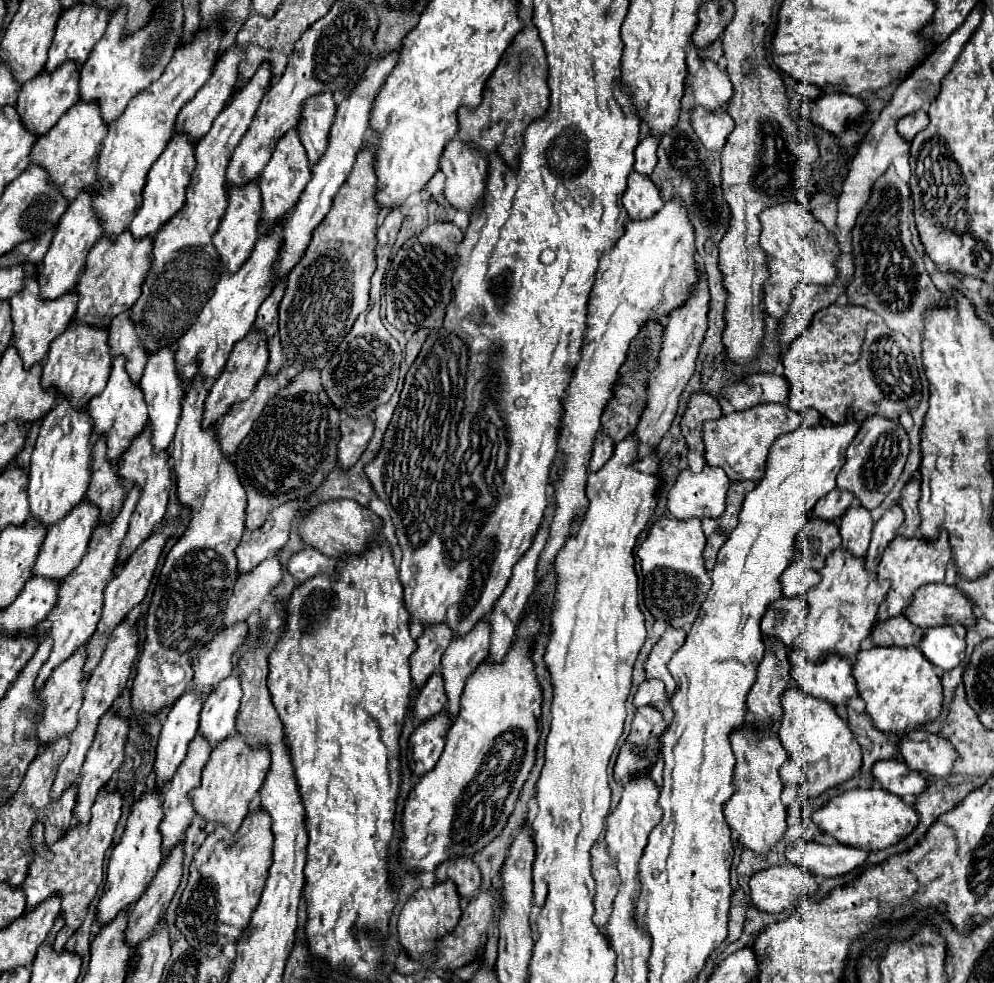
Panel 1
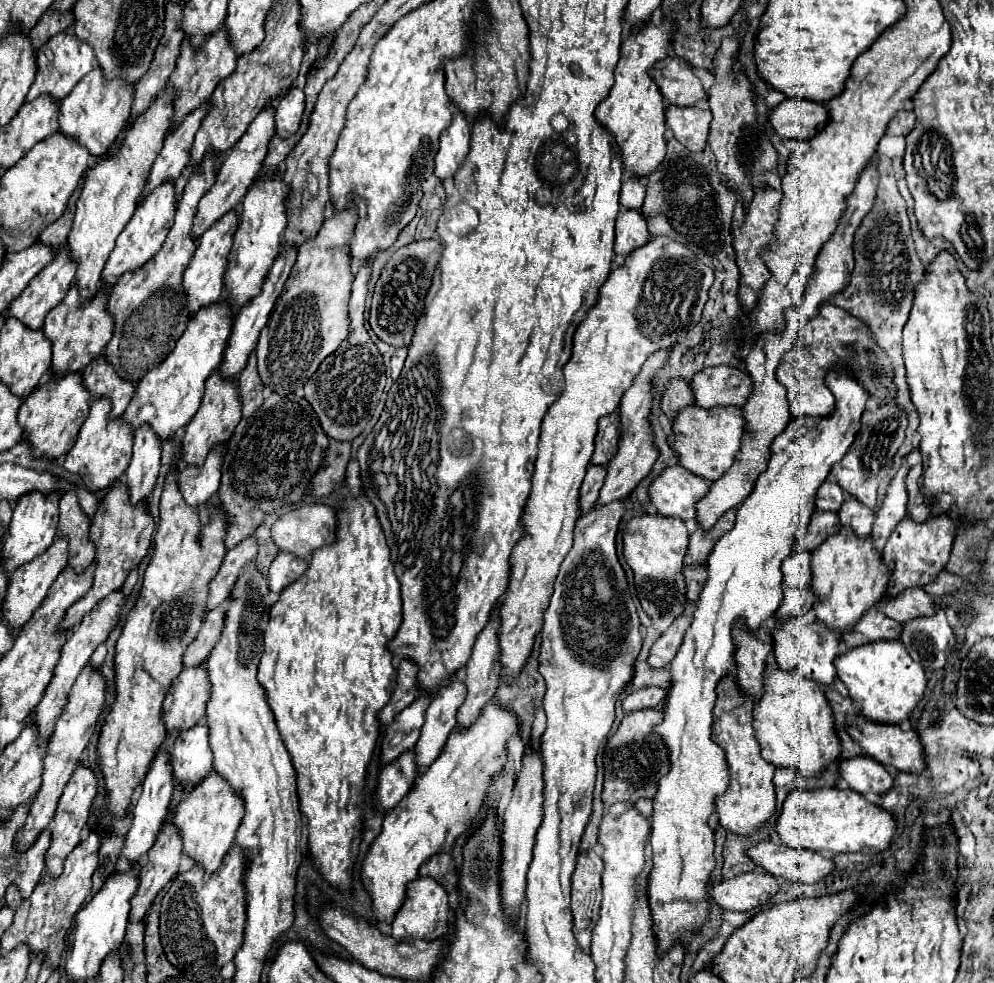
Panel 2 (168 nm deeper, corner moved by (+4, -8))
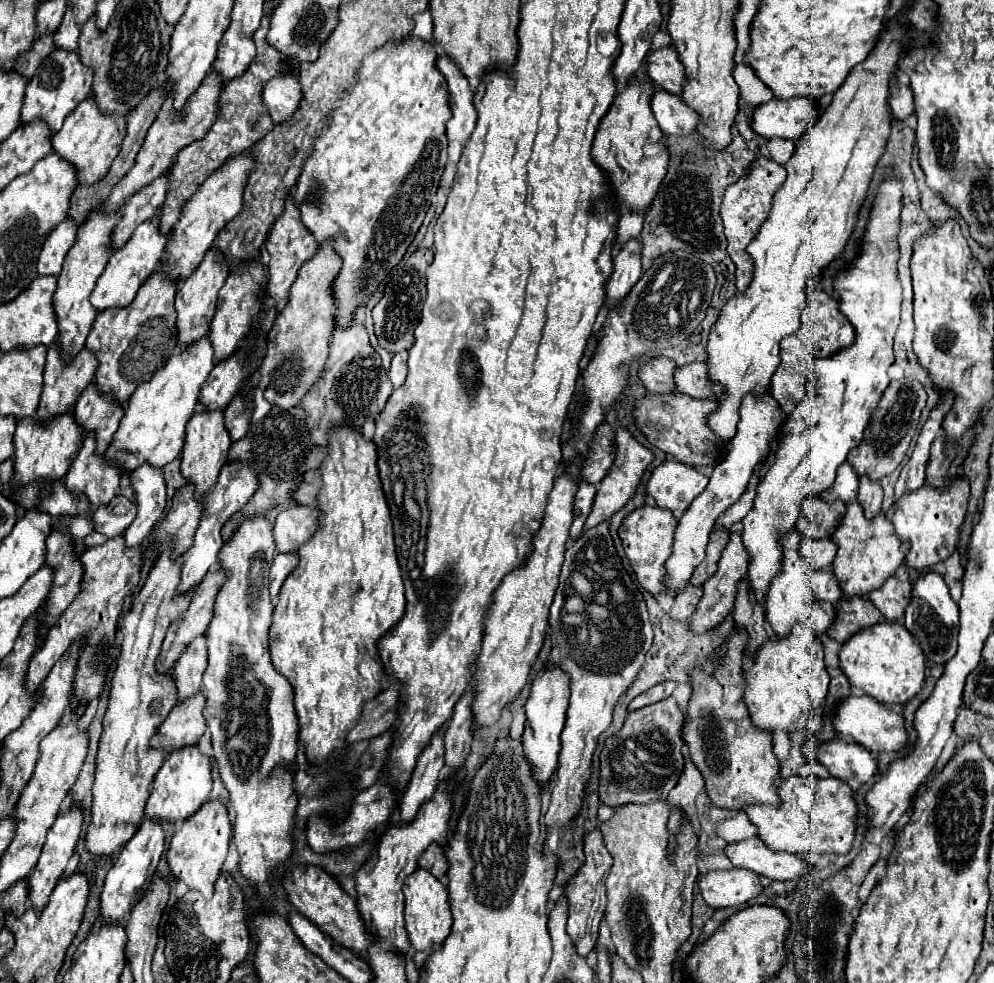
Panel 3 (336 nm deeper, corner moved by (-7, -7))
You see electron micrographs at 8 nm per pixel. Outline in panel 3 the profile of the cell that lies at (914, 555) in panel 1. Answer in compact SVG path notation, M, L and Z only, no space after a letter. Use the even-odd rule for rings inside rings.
M955 479L951 487L945 491L931 489L929 485L925 485L919 491L909 493L903 499L899 499L893 511L893 525L895 525L897 537L909 543L909 553L905 559L909 569L923 573L925 569L931 569L935 563L955 553L957 543L959 543L959 531L967 513L967 503L969 503L967 479Z

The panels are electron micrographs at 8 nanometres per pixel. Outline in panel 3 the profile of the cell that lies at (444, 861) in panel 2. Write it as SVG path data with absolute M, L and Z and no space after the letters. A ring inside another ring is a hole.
M431 845L419 859L419 867L431 871L443 885L447 885L447 857L443 855L443 847Z

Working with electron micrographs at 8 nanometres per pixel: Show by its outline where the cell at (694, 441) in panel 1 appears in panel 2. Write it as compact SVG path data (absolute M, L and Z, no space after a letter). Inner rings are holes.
M680 378L668 380L666 390L662 392L662 398L660 398L660 410L668 416L668 420L674 420L676 412L686 406L694 406L692 390L688 388L688 384Z

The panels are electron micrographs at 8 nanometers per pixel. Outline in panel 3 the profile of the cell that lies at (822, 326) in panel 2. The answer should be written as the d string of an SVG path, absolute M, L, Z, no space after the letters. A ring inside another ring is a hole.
M811 283L807 287L807 307L803 309L801 315L801 327L797 333L783 339L781 365L771 377L771 393L785 413L791 413L799 405L799 401L807 397L807 383L811 379L813 361L839 353L841 349L853 343L853 337L855 337L855 329L851 327L849 319L841 315L839 301L829 297L819 283Z

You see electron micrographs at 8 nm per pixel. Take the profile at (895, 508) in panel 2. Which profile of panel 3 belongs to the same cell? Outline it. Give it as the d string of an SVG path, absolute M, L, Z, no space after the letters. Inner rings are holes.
M947 393L941 397L941 403L931 411L927 423L923 425L921 429L921 435L917 439L917 445L913 449L913 455L911 459L907 461L907 465L901 469L901 475L897 479L897 485L895 485L895 503L917 491L919 487L925 485L925 467L927 467L927 459L929 459L929 449L931 449L931 443L933 439L937 437L939 429L941 429L941 421L943 417L947 415L947 411L951 409L953 405L953 395Z

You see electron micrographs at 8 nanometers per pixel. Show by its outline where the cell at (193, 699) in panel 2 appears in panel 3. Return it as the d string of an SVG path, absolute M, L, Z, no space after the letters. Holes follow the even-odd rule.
M203 693L193 695L191 699L183 699L183 703L173 707L169 717L153 735L151 747L163 747L167 753L171 753L173 749L197 743L207 729L203 709L205 709Z

